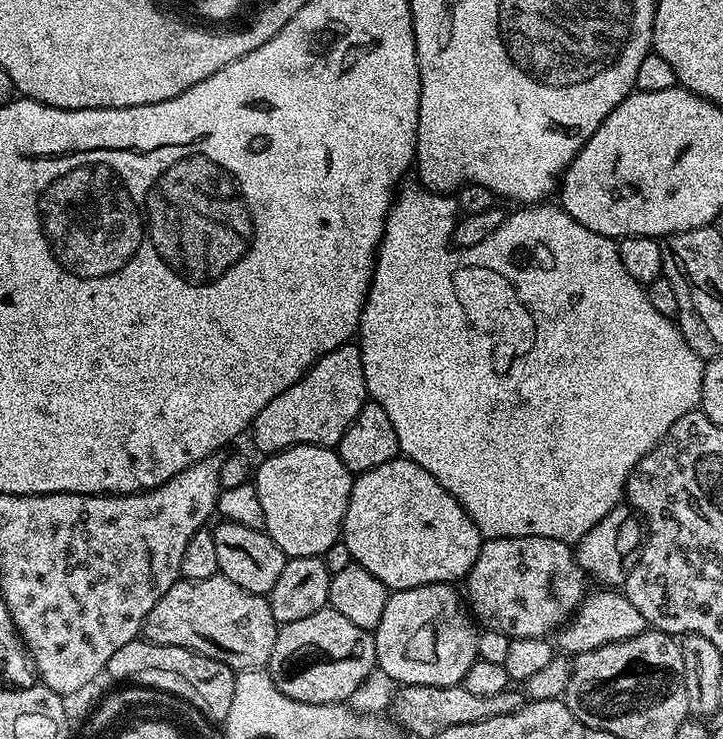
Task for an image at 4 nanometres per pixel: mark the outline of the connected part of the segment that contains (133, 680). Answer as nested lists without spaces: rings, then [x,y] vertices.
[[[137,638],[126,642],[126,646],[121,646],[119,650],[106,662],[104,667],[106,676],[112,680],[118,680],[121,685],[140,685],[146,688],[154,688],[160,692],[169,692],[170,695],[184,700],[185,705],[192,705],[209,722],[223,722],[230,714],[230,702],[234,698],[234,682],[236,672],[226,662],[218,662],[209,656],[198,654],[189,648],[182,646],[162,646],[143,638]]]

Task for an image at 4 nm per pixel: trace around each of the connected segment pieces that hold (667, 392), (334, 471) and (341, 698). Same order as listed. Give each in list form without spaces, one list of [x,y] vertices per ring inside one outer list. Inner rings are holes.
[[[413,182],[409,188],[401,187],[394,197],[394,203],[384,223],[384,236],[380,240],[380,250],[376,254],[376,269],[372,272],[372,285],[368,287],[368,297],[360,315],[358,347],[371,403],[382,406],[382,410],[386,410],[386,415],[390,417],[390,423],[394,425],[394,434],[398,434],[398,446],[401,453],[418,466],[422,466],[422,470],[426,470],[426,474],[433,476],[468,511],[468,516],[474,522],[481,537],[490,540],[514,538],[515,536],[537,536],[538,538],[554,538],[569,542],[580,541],[592,527],[598,525],[602,518],[610,514],[625,499],[628,479],[638,466],[640,459],[666,435],[670,426],[674,426],[674,422],[678,422],[678,418],[682,418],[682,414],[693,411],[700,402],[705,361],[686,342],[677,321],[673,317],[663,316],[658,314],[658,310],[654,310],[645,285],[630,278],[626,266],[622,266],[617,241],[613,237],[603,236],[586,226],[582,226],[582,222],[570,218],[570,214],[566,214],[563,208],[555,203],[552,203],[553,205],[548,203],[552,202],[537,202],[531,206],[517,207],[515,209],[517,212],[513,216],[512,213],[505,215],[502,226],[498,226],[498,230],[494,230],[494,234],[490,234],[490,238],[482,238],[482,242],[471,244],[468,248],[458,248],[450,243],[458,219],[457,201],[449,198],[445,193],[432,192],[429,188],[416,182]]]
[[[299,444],[265,455],[261,460],[264,461],[257,463],[254,468],[254,483],[262,502],[262,514],[266,514],[263,531],[284,551],[285,557],[323,556],[326,550],[330,550],[330,546],[341,539],[353,473],[340,461],[336,451],[317,444]]]
[[[326,607],[318,610],[318,614],[277,627],[266,671],[286,698],[311,704],[338,704],[348,702],[355,688],[375,667],[375,635],[362,630],[362,626],[354,626],[338,610]]]

